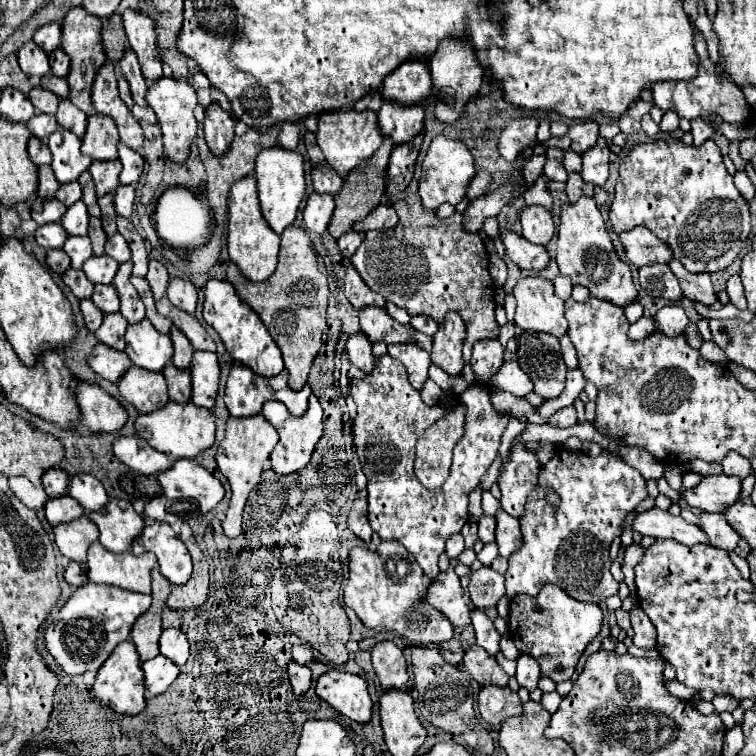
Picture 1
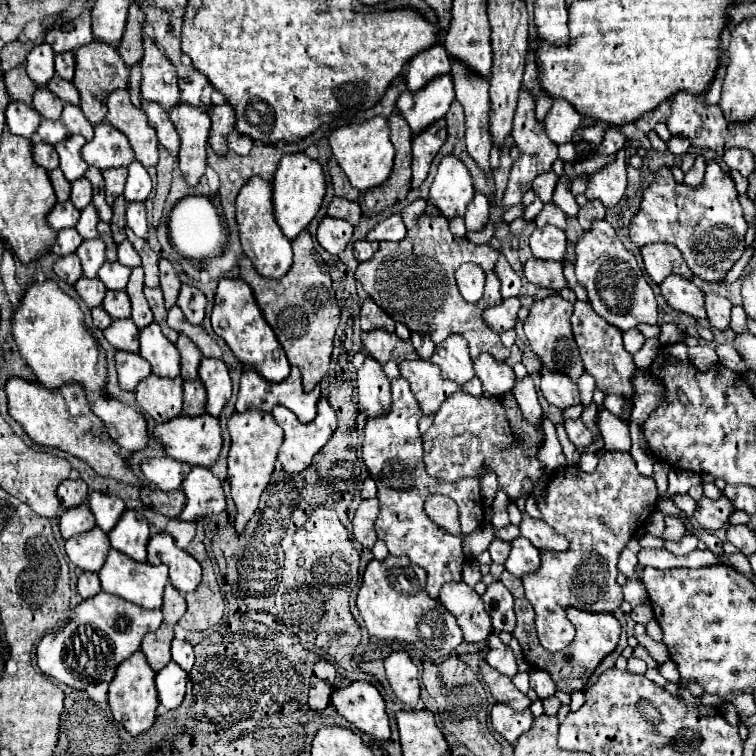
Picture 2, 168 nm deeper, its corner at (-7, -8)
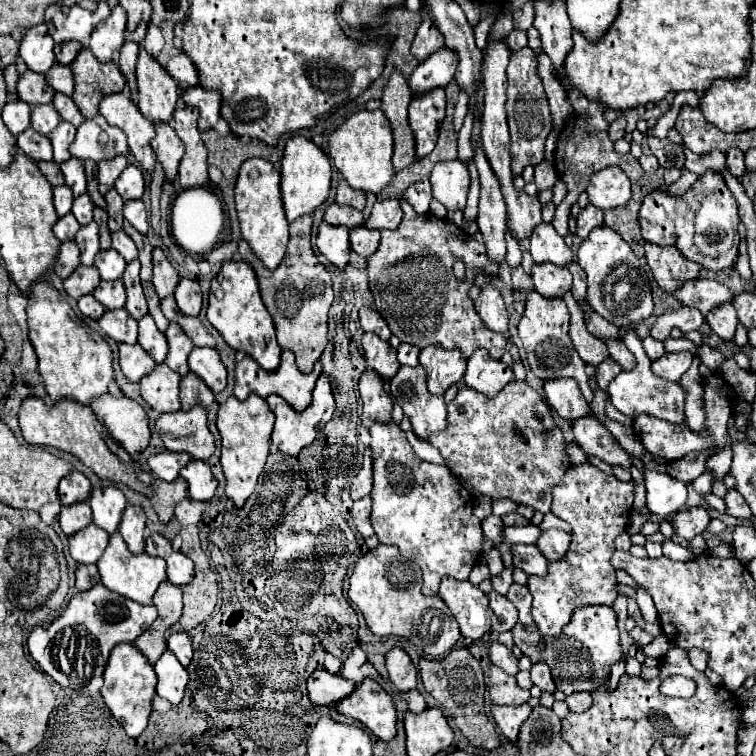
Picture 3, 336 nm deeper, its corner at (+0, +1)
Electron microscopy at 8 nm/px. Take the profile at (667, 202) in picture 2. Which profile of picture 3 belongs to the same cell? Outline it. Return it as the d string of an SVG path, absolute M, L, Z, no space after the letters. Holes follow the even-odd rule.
M705 171L695 185L679 197L671 197L667 189L655 189L645 195L639 209L641 237L657 245L675 245L683 255L699 263L707 271L723 271L735 263L739 247L739 215L733 195L715 171Z

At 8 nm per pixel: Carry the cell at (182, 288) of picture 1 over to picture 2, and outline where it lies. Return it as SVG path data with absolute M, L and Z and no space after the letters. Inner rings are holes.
M184 284L178 296L178 306L190 324L202 324L206 310L206 296L196 288Z

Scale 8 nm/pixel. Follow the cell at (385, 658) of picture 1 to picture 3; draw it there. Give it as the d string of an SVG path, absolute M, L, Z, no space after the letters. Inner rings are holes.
M393 647L385 655L385 659L387 659L385 665L389 671L389 679L393 681L393 685L399 691L409 691L409 689L417 687L417 669L411 663L411 657L403 649Z

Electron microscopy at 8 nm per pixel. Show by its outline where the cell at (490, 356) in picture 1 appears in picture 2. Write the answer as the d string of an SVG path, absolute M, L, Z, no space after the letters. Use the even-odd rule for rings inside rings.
M480 354L474 362L476 376L482 380L482 390L486 396L498 398L512 390L516 376L514 370L506 362L494 360L490 354Z

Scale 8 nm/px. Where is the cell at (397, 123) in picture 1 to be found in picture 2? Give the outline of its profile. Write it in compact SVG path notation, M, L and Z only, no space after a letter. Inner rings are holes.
M450 72L438 76L428 88L420 88L420 92L404 90L396 108L408 120L412 132L422 132L438 118L446 116L450 104L454 100L454 86Z

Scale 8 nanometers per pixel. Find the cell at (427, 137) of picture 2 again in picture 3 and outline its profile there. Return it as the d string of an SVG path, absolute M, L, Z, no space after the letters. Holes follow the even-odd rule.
M443 89L415 97L409 105L409 125L415 135L415 157L423 159L437 143L437 131L445 117Z

